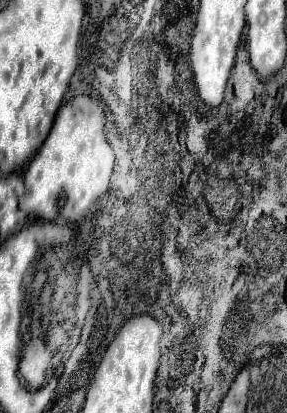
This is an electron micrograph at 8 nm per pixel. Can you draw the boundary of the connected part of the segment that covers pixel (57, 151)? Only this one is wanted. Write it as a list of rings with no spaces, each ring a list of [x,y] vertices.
[[[76,96],[58,110],[50,136],[44,140],[34,160],[30,160],[24,172],[26,194],[20,208],[30,216],[48,222],[78,222],[108,190],[112,164],[114,150],[106,142],[104,114],[98,102],[90,96]]]

